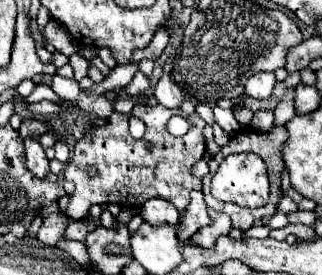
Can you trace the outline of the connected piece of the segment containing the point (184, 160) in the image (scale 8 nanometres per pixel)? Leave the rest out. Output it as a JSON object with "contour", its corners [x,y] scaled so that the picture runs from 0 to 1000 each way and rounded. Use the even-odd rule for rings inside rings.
{"contour":[[[500,378],[419,385],[407,422],[444,436],[457,458],[457,480],[438,509],[407,502],[401,451],[394,451],[401,429],[388,415],[351,407],[332,429],[326,458],[289,465],[283,487],[264,487],[233,524],[227,567],[214,575],[214,596],[196,625],[196,640],[239,676],[233,698],[220,705],[214,756],[208,756],[208,778],[220,793],[233,800],[264,793],[289,742],[370,742],[382,756],[432,756],[444,735],[469,720],[525,727],[568,785],[587,749],[587,705],[599,691],[624,691],[624,655],[593,633],[593,611],[637,560],[630,429],[612,407],[599,422],[581,422],[562,393],[525,400]],[[543,415],[568,422],[593,451],[587,480],[562,502],[531,495],[519,473],[519,444]],[[276,611],[295,611],[295,640],[276,633]]]}

